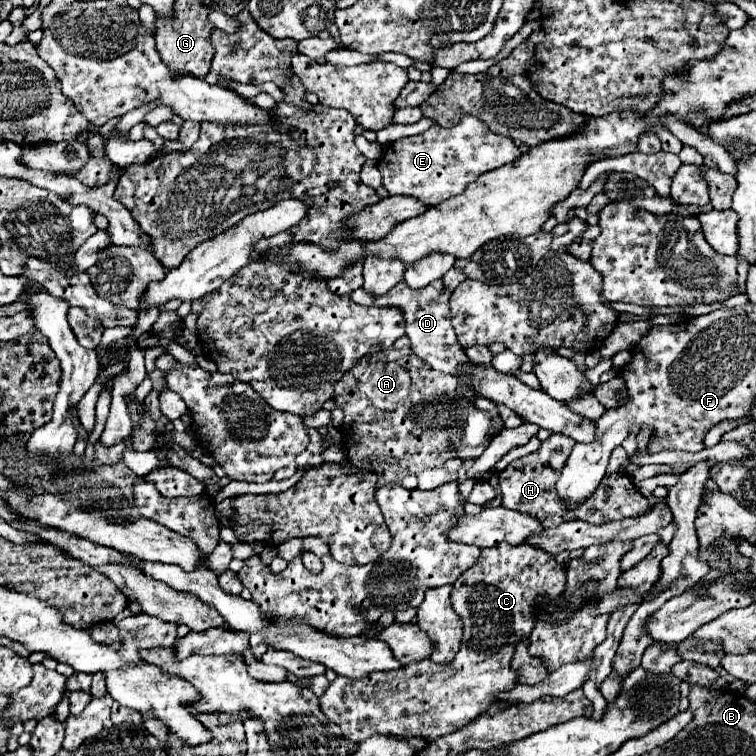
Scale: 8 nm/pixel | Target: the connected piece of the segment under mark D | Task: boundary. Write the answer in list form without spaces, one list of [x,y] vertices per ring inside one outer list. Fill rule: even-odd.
[[[442,279],[432,281],[424,289],[410,289],[404,281],[400,281],[394,289],[390,289],[382,297],[374,297],[372,293],[366,293],[364,289],[356,289],[350,297],[358,305],[366,305],[366,307],[376,305],[376,307],[398,307],[398,309],[402,309],[404,323],[406,323],[406,335],[408,335],[408,339],[412,343],[410,345],[412,351],[422,361],[426,361],[432,369],[436,369],[440,373],[456,375],[460,381],[464,381],[464,385],[472,387],[472,379],[470,379],[470,365],[472,365],[472,361],[468,359],[468,355],[462,349],[462,345],[458,345],[454,327],[450,325],[450,307],[448,307],[450,291],[444,287]],[[462,367],[468,367],[468,369],[462,369]]]

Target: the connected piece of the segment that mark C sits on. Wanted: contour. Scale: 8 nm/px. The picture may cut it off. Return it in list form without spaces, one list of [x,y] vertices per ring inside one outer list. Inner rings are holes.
[[[498,545],[498,547],[492,547],[492,549],[482,549],[482,555],[478,557],[478,561],[454,583],[454,589],[452,589],[452,607],[454,607],[454,611],[460,615],[460,619],[464,621],[464,639],[462,639],[462,647],[460,647],[460,653],[454,657],[454,661],[450,663],[450,665],[438,665],[438,663],[432,663],[432,661],[420,661],[420,663],[410,663],[410,665],[406,665],[406,667],[402,667],[402,669],[398,669],[396,673],[372,673],[370,677],[364,677],[362,681],[350,681],[348,677],[336,677],[332,683],[330,683],[330,687],[324,691],[324,695],[320,697],[320,705],[322,705],[322,713],[330,719],[330,721],[334,721],[336,725],[340,725],[340,727],[346,727],[346,739],[350,739],[350,741],[354,741],[354,743],[360,743],[360,741],[364,741],[366,737],[372,737],[374,733],[392,733],[392,735],[398,735],[398,733],[402,733],[402,725],[398,723],[396,725],[396,721],[398,719],[402,719],[402,717],[406,717],[406,715],[422,715],[422,713],[428,713],[428,711],[434,711],[434,709],[442,709],[442,735],[446,735],[446,733],[452,733],[454,729],[460,729],[462,725],[468,725],[470,721],[474,721],[474,717],[480,717],[482,713],[486,713],[488,711],[488,707],[496,701],[496,695],[498,693],[502,693],[502,691],[508,691],[508,689],[512,689],[516,683],[518,683],[518,673],[516,671],[512,671],[512,667],[510,667],[510,659],[512,659],[512,655],[514,655],[514,649],[516,649],[516,643],[526,635],[524,631],[530,631],[530,627],[532,627],[532,603],[538,599],[538,597],[542,597],[542,599],[556,599],[560,593],[564,593],[564,589],[566,589],[566,569],[562,567],[562,565],[558,565],[556,563],[556,559],[552,557],[552,555],[548,555],[546,551],[542,551],[542,549],[534,549],[534,547],[530,547],[530,545]]]

